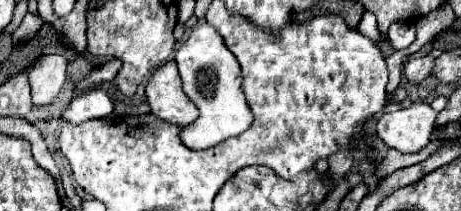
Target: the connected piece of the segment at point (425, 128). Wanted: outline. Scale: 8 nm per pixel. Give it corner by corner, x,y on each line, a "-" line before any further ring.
412,102
408,108
382,114
376,122
376,134
388,148
418,152
430,142
436,114
428,102

